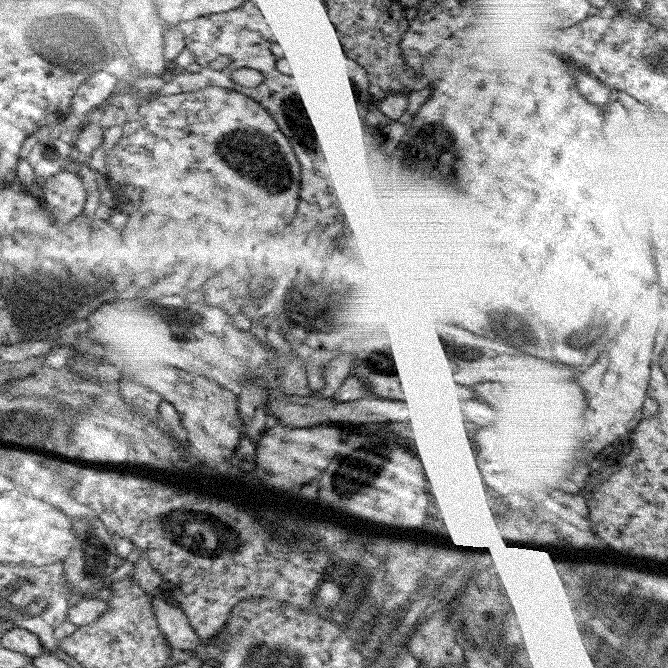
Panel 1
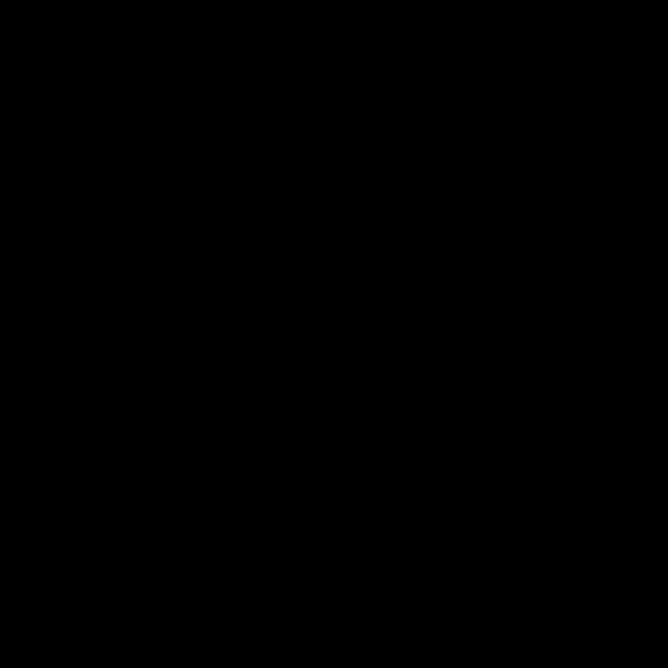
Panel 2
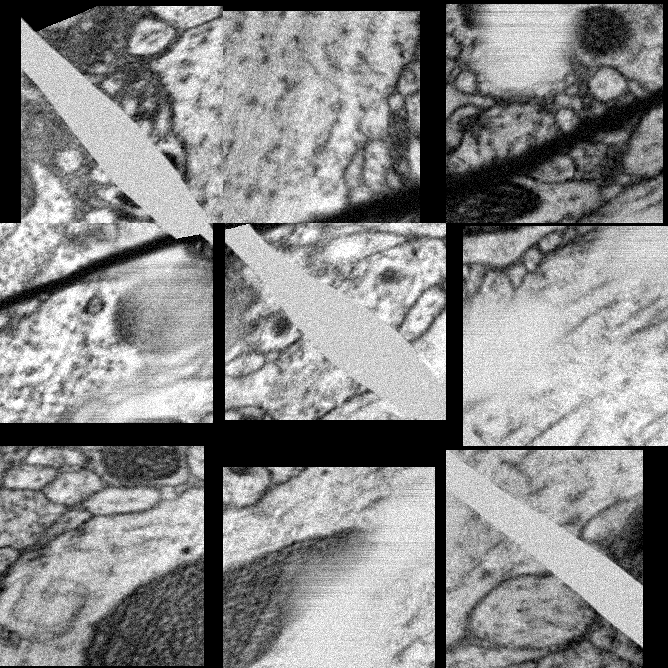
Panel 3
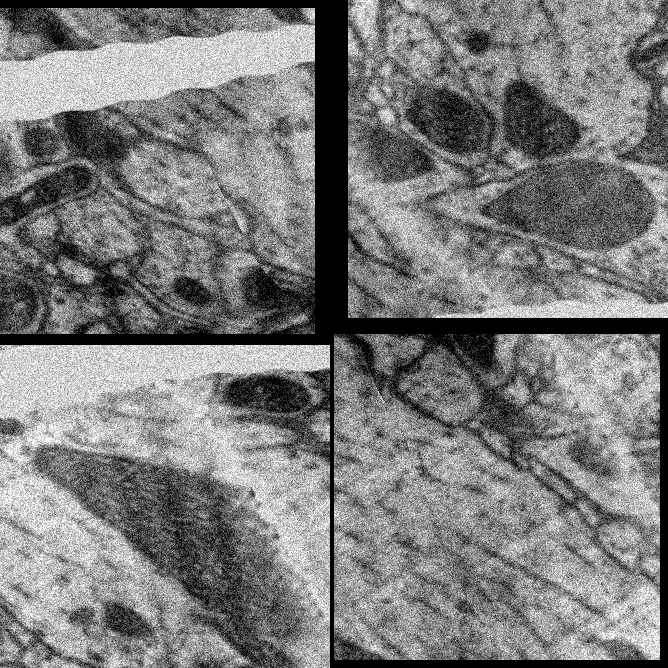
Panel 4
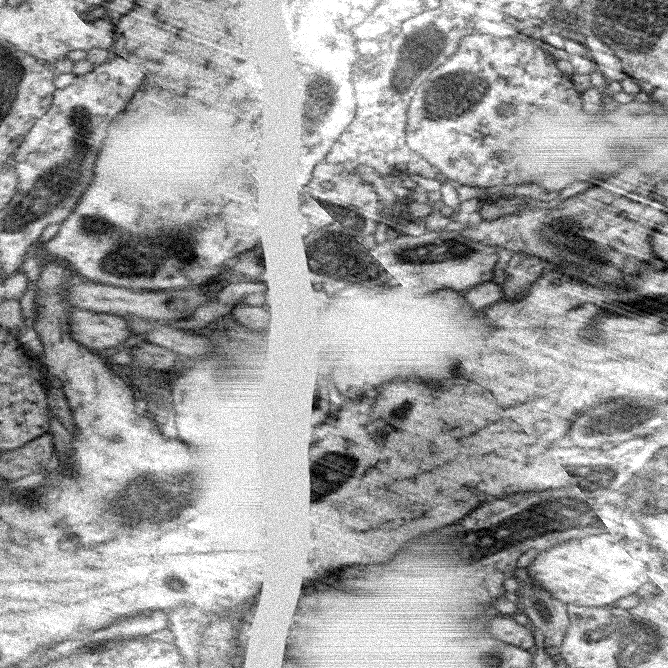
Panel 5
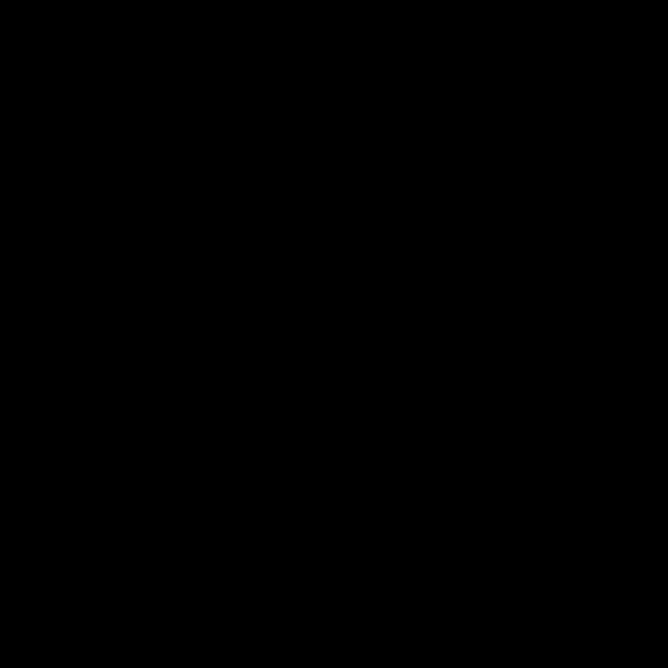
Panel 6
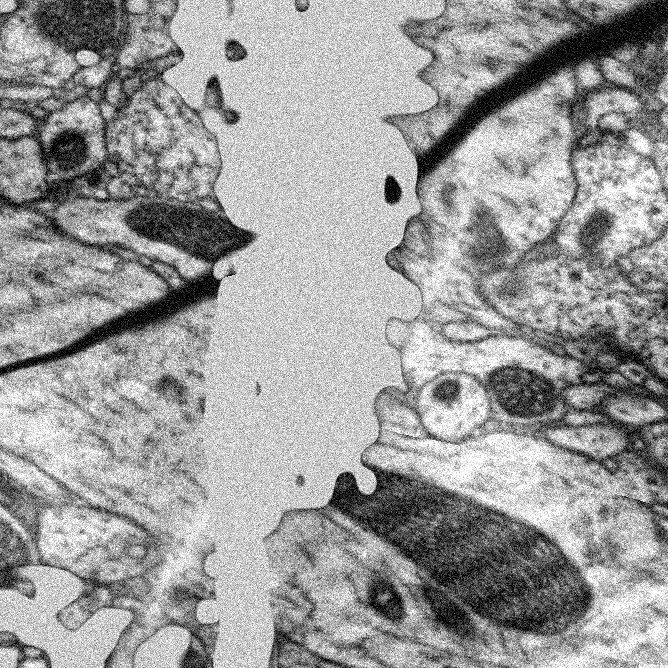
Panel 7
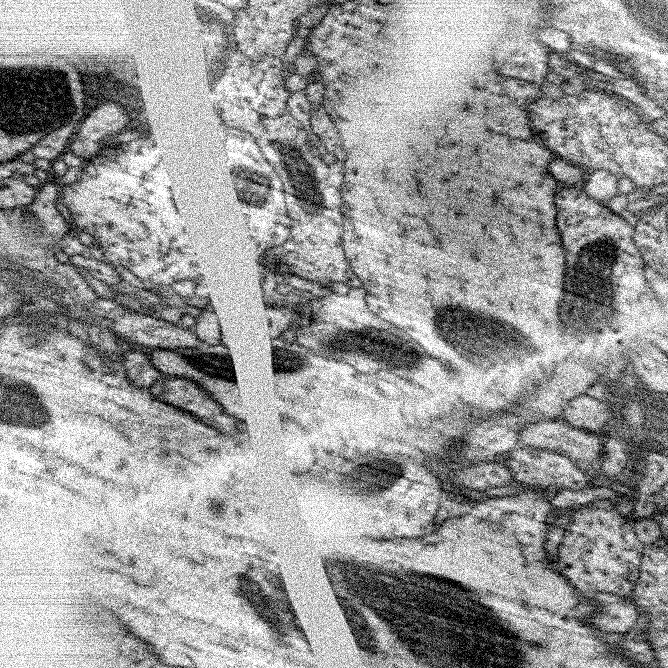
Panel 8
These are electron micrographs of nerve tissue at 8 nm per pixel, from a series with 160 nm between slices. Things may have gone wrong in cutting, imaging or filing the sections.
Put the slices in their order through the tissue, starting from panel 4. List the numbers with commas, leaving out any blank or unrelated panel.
4, 3, 7, 8, 5, 1

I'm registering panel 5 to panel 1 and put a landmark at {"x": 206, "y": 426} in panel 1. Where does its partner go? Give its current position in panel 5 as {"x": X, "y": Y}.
{"x": 446, "y": 379}

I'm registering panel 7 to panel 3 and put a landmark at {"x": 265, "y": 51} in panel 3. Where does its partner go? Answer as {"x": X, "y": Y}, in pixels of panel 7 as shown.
{"x": 458, "y": 31}

